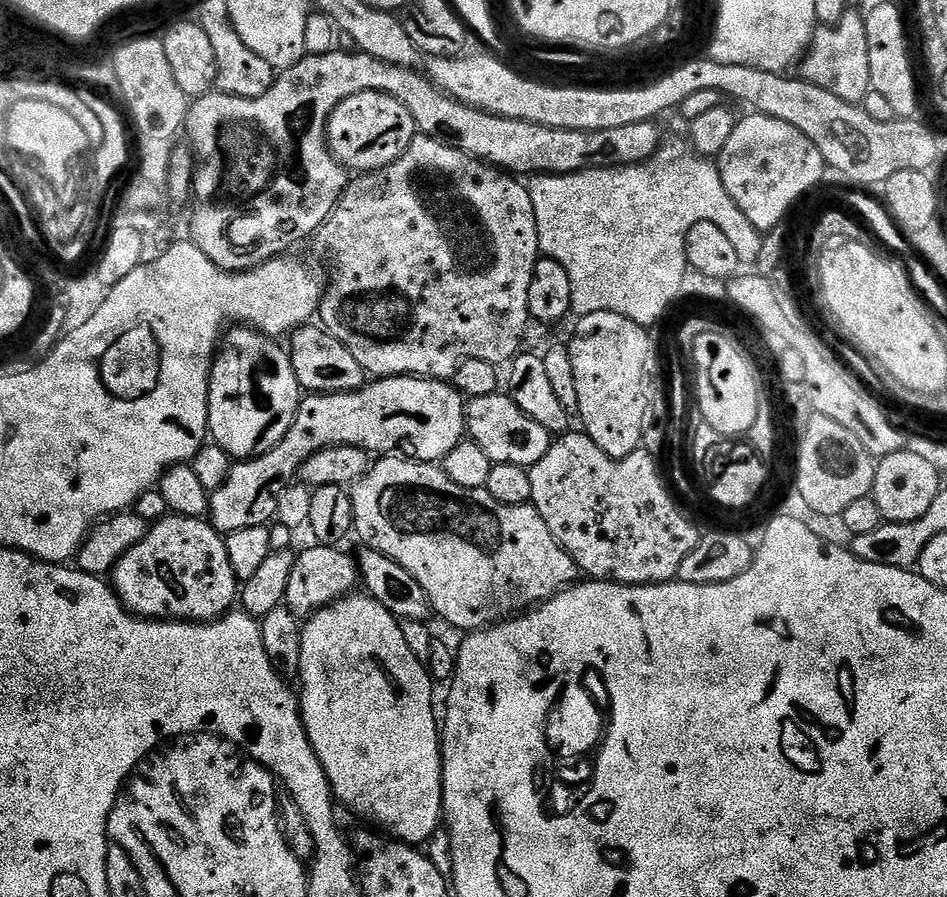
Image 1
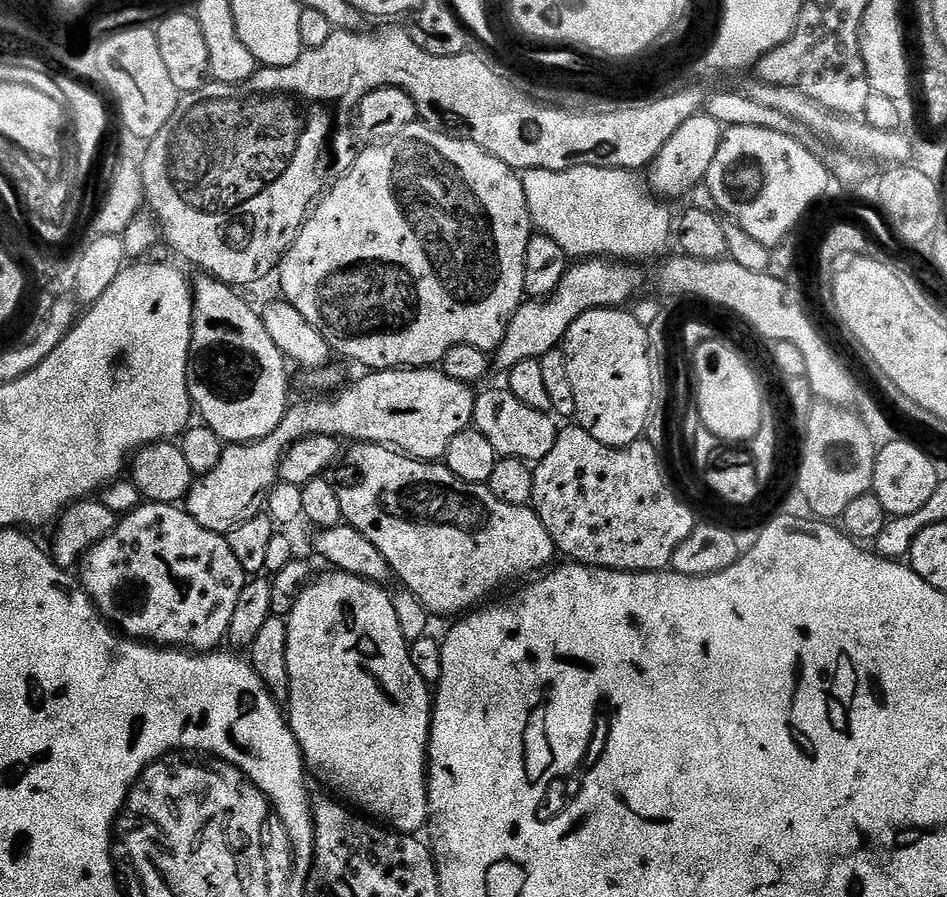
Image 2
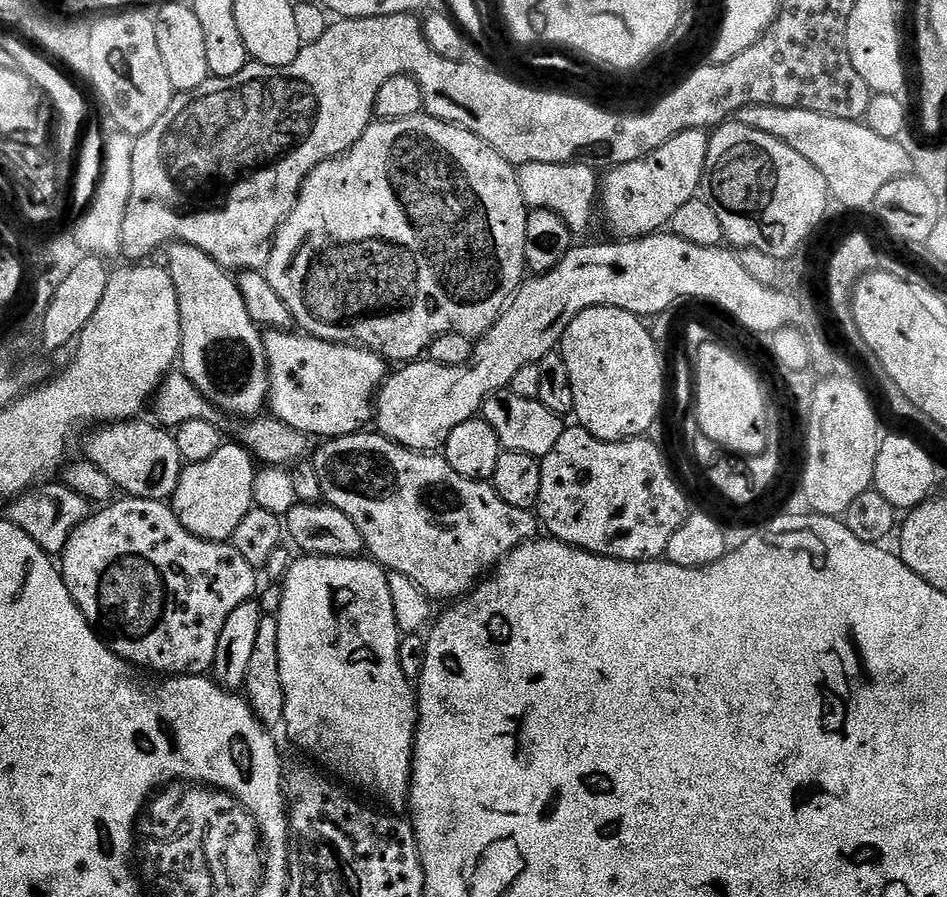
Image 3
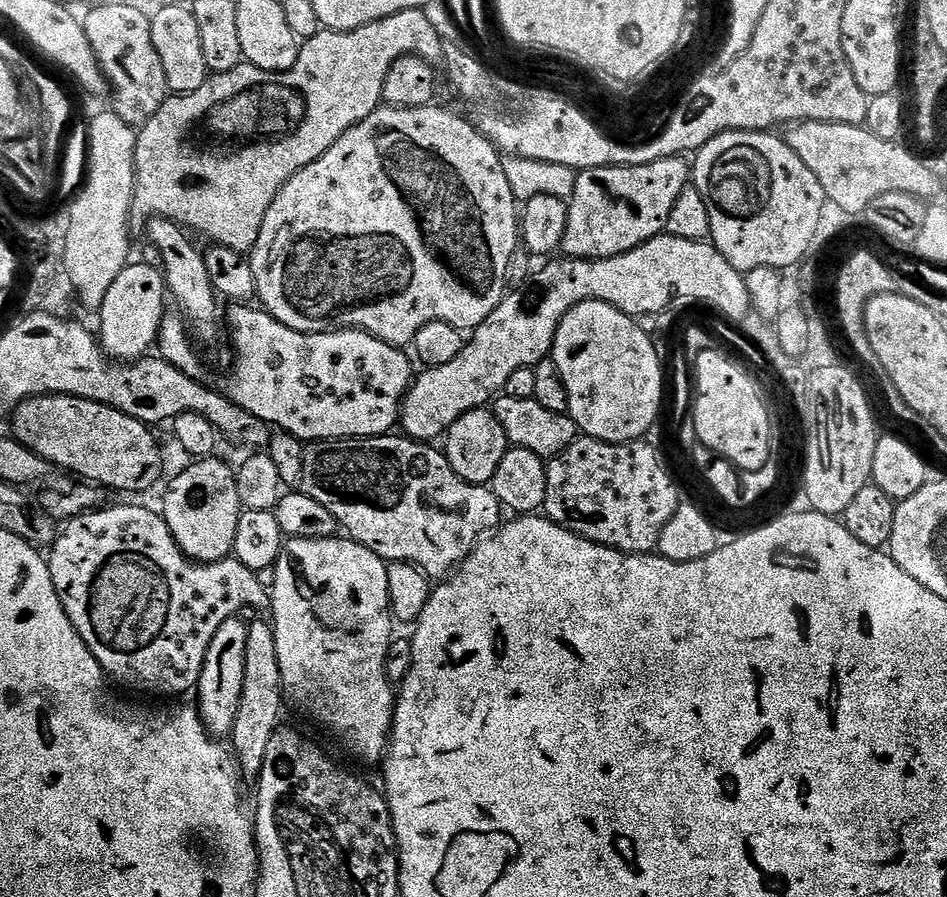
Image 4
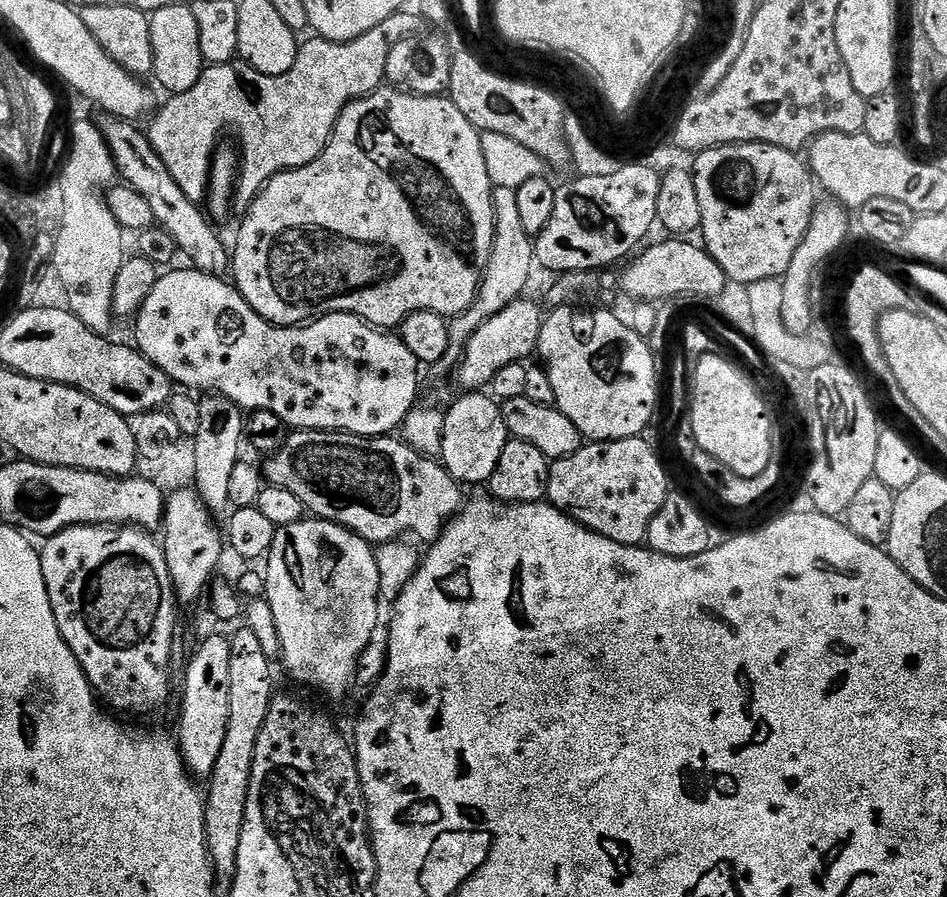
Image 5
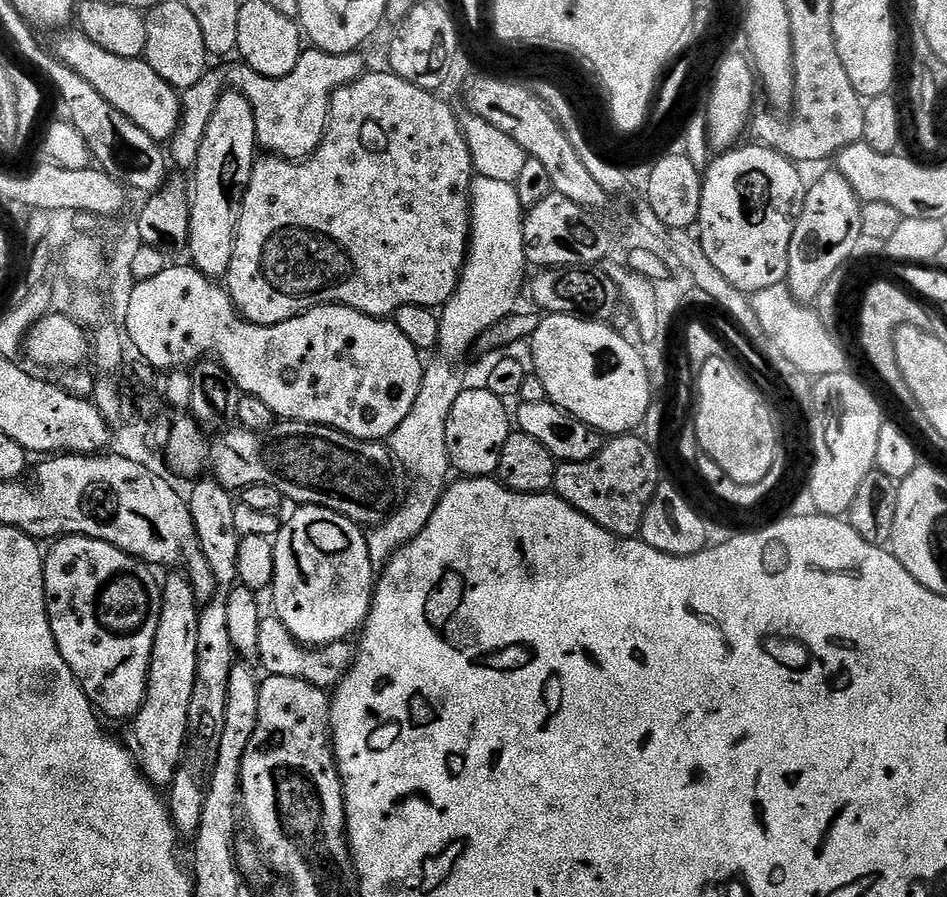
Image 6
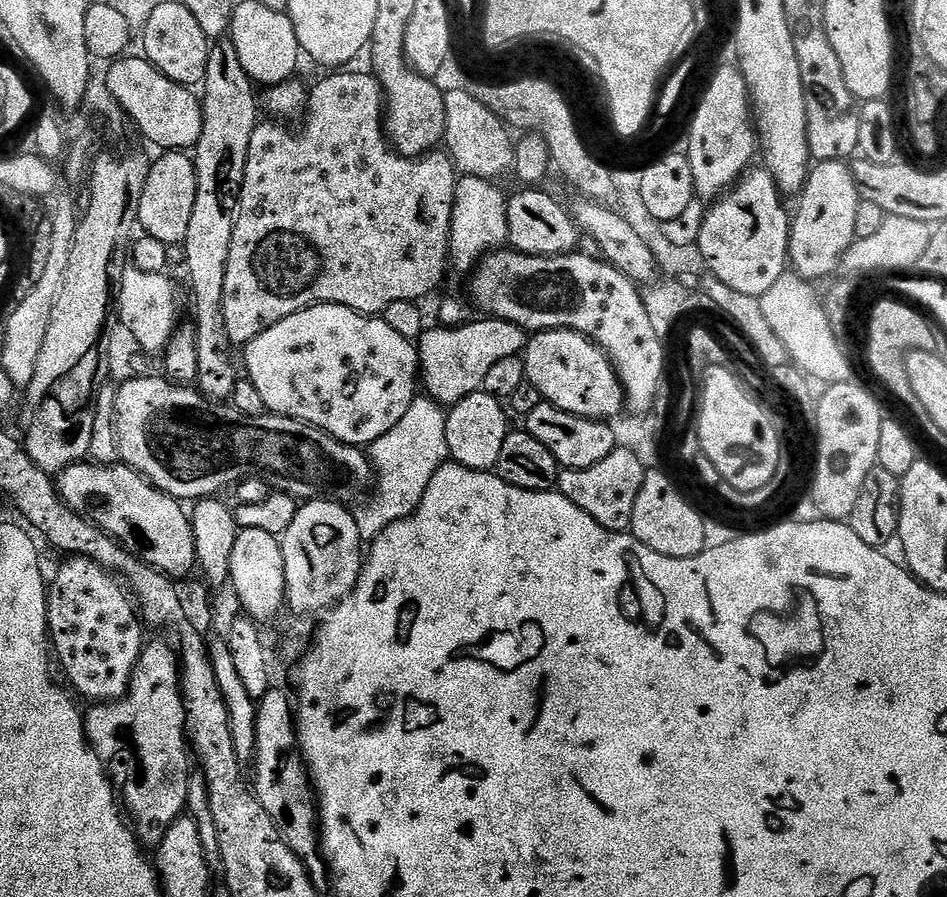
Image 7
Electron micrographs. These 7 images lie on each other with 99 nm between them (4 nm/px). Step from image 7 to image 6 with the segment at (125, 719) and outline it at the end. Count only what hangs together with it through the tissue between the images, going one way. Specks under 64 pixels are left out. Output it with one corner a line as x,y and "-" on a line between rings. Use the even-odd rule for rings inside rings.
183,574
165,579
162,584
164,593
164,609
160,615
158,634
154,640
154,654
152,655
152,669
148,675
148,693
144,699
144,705
140,707
140,713
127,721
128,728
122,735
122,743
132,755
140,771
144,773
151,784
157,789
164,790
171,785
176,777
176,772
182,767
180,760
184,756
184,743
190,737
188,727
188,715
190,714
190,698
194,698
194,682
198,670
198,622
200,621
200,608
196,594
192,589
192,583

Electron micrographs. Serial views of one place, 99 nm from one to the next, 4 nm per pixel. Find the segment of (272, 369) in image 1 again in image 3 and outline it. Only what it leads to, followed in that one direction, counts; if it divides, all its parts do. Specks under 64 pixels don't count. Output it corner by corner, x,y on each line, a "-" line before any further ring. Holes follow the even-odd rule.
173,242
167,245
170,254
171,268
167,274
174,282
174,294
178,298
180,311
180,355
179,367
202,390
208,401
219,408
221,413
236,418
255,418
265,411
270,390
270,374
268,359
264,349
264,337
261,329
250,318
246,310
246,302
240,293
239,283
233,273
222,267
210,254
198,250
198,246

